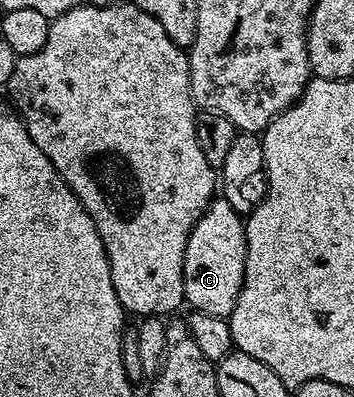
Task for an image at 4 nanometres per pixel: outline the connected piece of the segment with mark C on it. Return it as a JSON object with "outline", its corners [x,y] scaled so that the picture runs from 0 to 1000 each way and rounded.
{"outline":[[[630,499],[602,501],[548,569],[520,642],[520,753],[534,778],[647,798],[672,761],[695,680],[695,554]]]}

